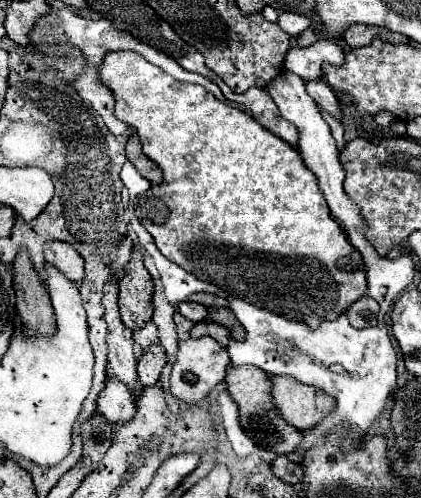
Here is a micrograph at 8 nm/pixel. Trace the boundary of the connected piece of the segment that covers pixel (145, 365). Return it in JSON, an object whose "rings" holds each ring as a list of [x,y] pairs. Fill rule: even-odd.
{"rings":[[[151,345],[147,351],[141,353],[137,361],[137,373],[139,373],[139,383],[143,387],[155,385],[159,381],[161,369],[165,367],[165,351],[159,345]]]}

